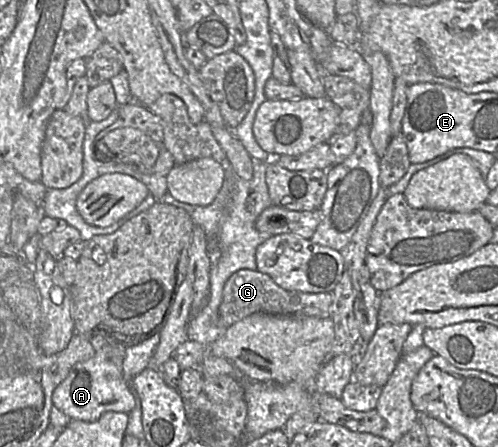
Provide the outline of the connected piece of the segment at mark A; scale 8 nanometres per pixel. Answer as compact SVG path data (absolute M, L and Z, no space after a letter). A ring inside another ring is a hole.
M106 344L95 350L91 359L75 364L54 390L53 406L72 420L85 422L93 422L108 411L129 414L135 407L135 394L123 374L125 347L127 346Z

